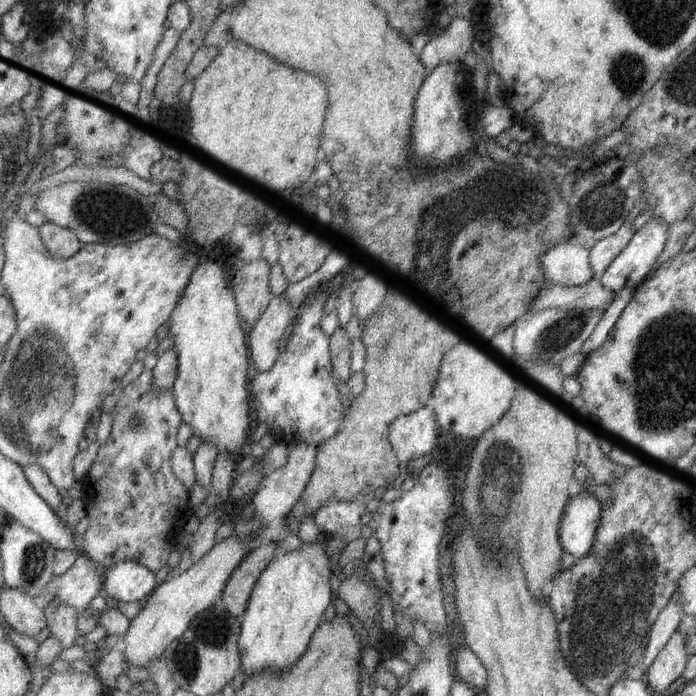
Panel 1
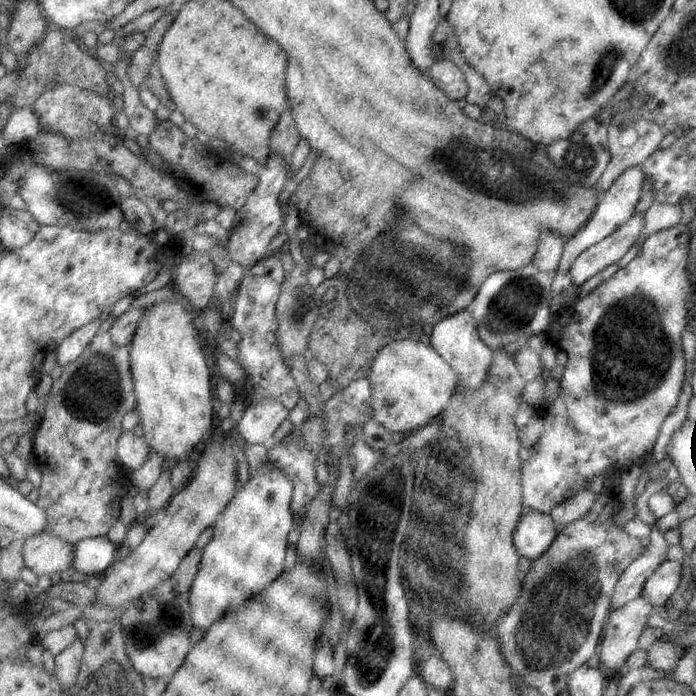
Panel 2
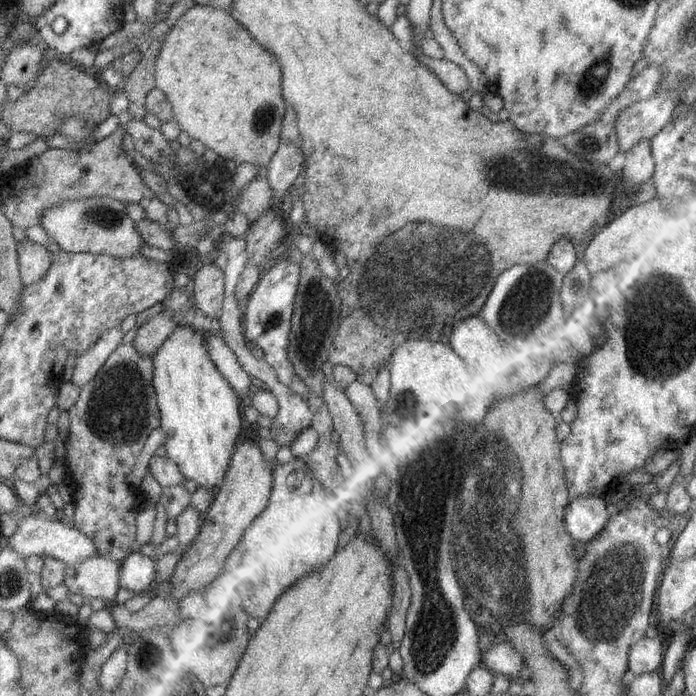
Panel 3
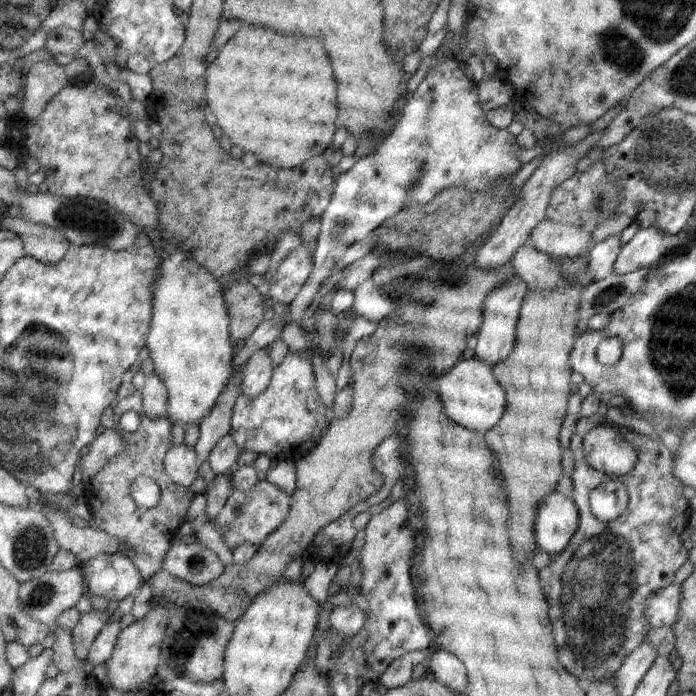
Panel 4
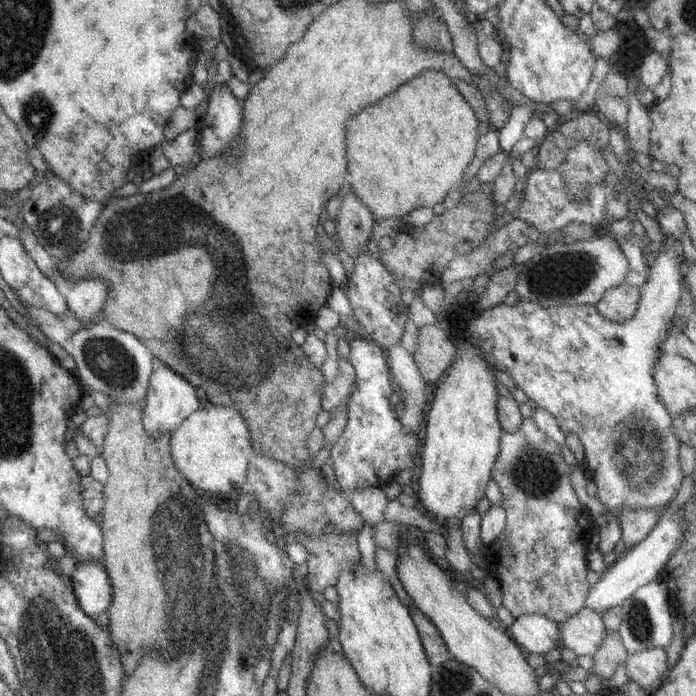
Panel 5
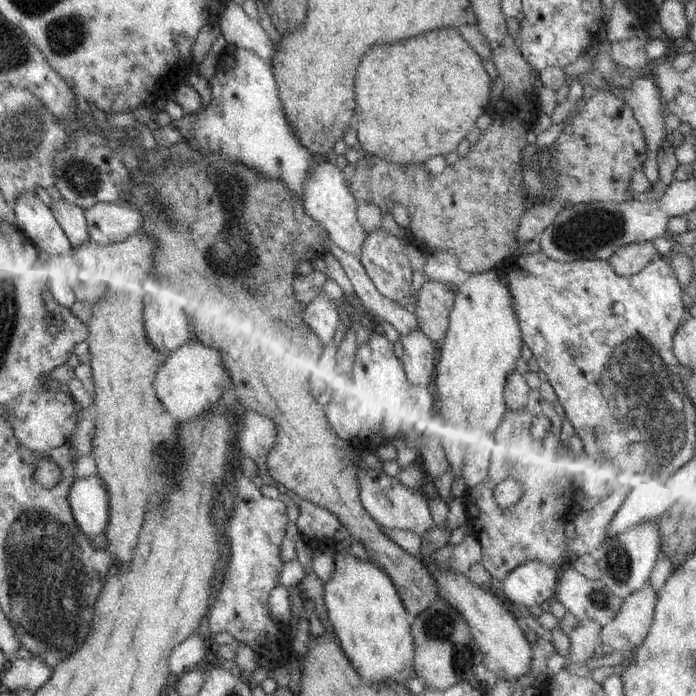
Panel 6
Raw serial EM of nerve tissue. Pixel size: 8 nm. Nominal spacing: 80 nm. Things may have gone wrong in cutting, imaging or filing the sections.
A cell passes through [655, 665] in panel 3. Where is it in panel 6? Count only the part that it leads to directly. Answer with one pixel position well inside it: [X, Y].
[30, 675]

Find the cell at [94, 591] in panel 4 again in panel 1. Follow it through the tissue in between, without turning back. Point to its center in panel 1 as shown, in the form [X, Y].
[124, 582]

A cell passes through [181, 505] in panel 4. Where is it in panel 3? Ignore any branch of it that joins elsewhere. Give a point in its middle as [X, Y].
[115, 411]

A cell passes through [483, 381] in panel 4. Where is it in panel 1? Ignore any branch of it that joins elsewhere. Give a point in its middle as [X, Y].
[472, 391]

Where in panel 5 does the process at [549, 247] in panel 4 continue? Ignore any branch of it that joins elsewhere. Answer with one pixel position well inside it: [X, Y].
[86, 299]

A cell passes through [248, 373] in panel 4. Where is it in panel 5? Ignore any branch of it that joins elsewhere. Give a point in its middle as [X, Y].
[402, 365]

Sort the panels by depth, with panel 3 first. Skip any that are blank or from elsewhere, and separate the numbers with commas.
3, 2, 5, 1, 6, 4

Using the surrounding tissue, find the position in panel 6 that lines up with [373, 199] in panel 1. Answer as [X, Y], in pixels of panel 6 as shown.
[300, 169]

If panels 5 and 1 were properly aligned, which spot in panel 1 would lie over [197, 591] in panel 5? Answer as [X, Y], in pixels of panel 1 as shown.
[479, 538]

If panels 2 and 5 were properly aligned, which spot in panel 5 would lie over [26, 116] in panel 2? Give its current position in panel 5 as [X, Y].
[611, 199]

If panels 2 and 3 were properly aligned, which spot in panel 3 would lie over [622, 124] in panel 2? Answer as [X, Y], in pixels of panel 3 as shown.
[626, 108]

